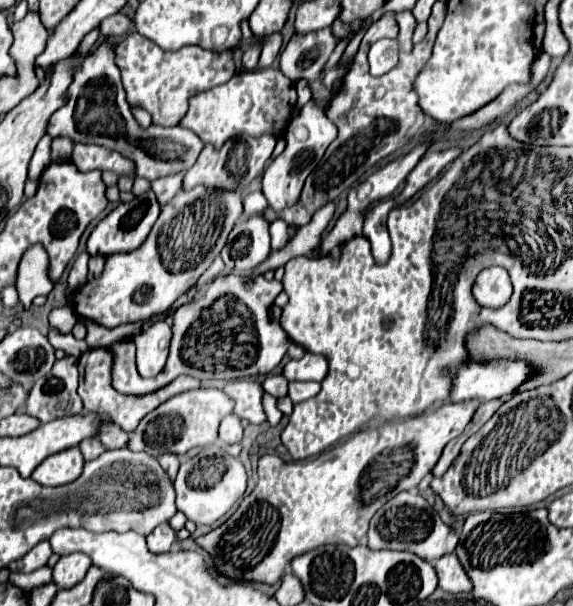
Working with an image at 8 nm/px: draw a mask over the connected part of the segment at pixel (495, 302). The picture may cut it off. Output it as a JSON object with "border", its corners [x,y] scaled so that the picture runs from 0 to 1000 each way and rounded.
{"border":[[[850,441],[832,454],[822,483],[839,507],[874,510],[895,483],[892,457],[878,441]]]}

